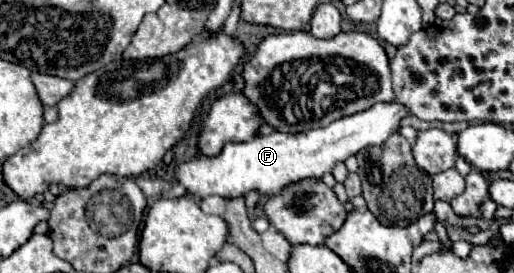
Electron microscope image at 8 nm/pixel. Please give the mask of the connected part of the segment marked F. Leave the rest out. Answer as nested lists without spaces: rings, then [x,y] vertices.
[[[396,101],[381,102],[365,112],[335,120],[325,128],[299,134],[273,132],[267,136],[255,136],[249,142],[227,144],[219,156],[197,156],[191,162],[181,164],[177,168],[177,180],[189,190],[189,194],[199,194],[201,198],[211,194],[237,198],[245,196],[249,190],[259,190],[259,194],[273,196],[297,180],[321,178],[325,172],[331,172],[337,162],[345,162],[351,154],[357,154],[367,146],[383,144],[393,130],[397,132],[399,122],[409,114],[409,110]]]

